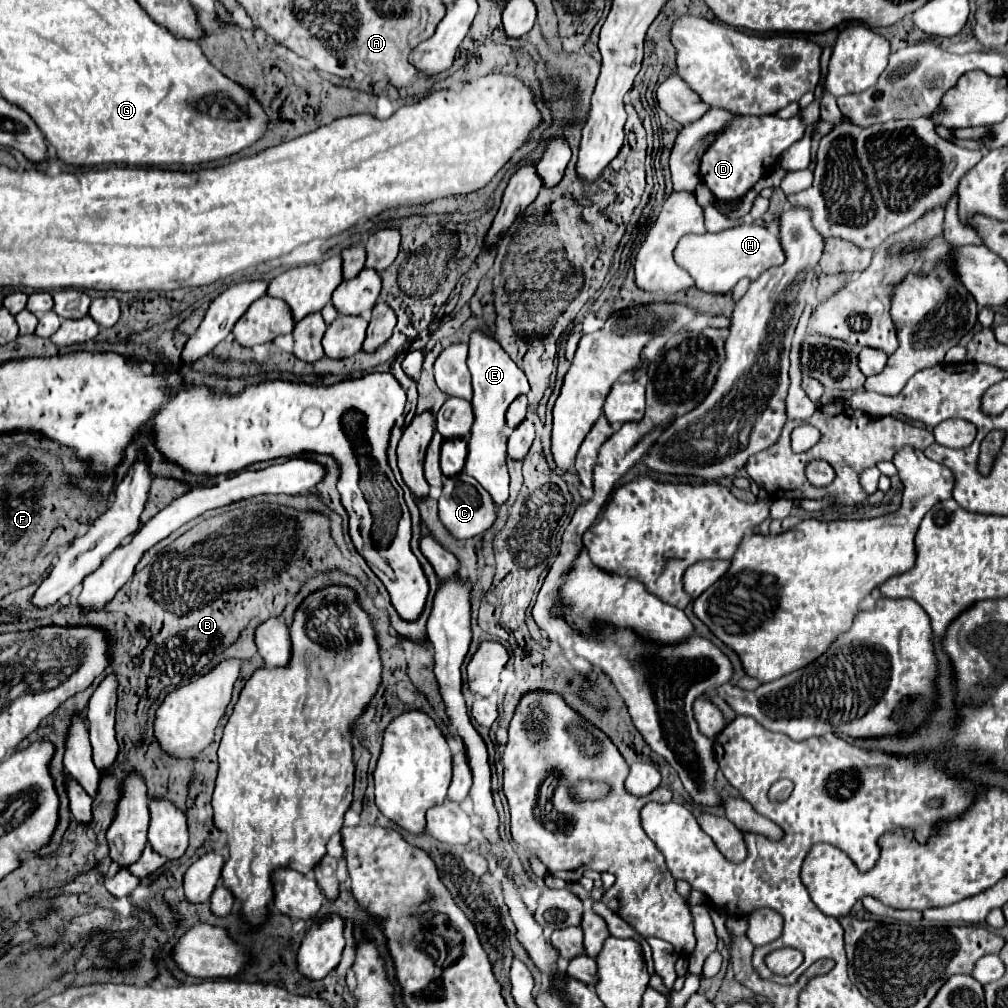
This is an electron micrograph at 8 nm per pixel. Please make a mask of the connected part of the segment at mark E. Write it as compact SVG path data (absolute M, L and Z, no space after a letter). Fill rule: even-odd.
M481 331L471 333L469 341L469 359L467 359L471 377L473 377L473 413L475 423L467 443L467 463L465 473L475 477L493 497L497 505L505 503L509 497L509 473L507 473L507 435L503 433L506 419L505 413L511 401L529 391L529 383L525 373L509 359L509 355L501 349L501 345L487 337Z

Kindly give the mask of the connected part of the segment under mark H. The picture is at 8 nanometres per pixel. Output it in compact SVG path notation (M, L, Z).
M743 223L719 233L685 235L681 237L675 249L675 263L693 277L699 289L711 293L727 293L743 277L755 281L763 271L767 271L773 265L781 265L783 261L785 253L779 245L779 237L765 229L763 225L755 223Z

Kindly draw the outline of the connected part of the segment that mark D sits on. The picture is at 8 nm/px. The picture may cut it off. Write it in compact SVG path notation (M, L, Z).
M737 115L737 121L729 121L729 129L715 137L715 143L701 157L701 177L703 183L713 191L719 201L731 203L741 199L763 175L765 165L777 165L781 153L789 149L793 143L803 139L807 131L807 123L801 115L791 119L781 119L777 115L765 117L745 117Z

